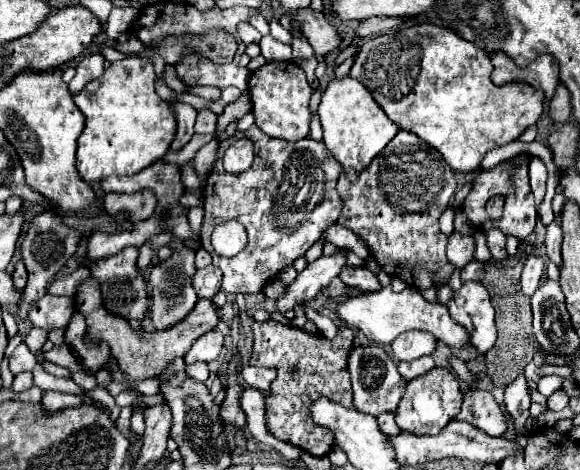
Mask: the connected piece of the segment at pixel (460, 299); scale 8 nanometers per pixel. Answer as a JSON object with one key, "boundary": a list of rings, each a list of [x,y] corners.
{"boundary":[[[468,281],[454,293],[448,301],[450,317],[464,325],[470,333],[472,345],[484,355],[492,349],[496,341],[494,327],[494,307],[490,303],[490,295],[480,281]]]}

